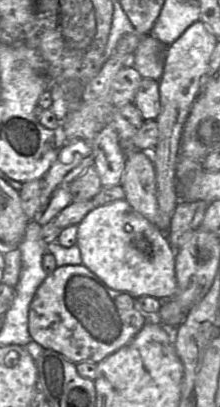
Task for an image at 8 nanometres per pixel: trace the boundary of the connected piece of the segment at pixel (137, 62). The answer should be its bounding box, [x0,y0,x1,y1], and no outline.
[134,34,168,79]

